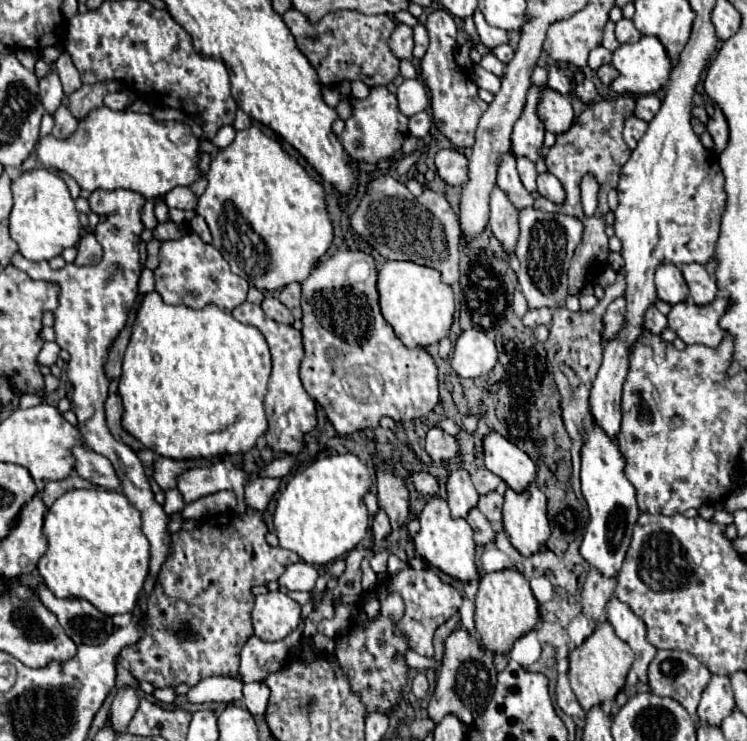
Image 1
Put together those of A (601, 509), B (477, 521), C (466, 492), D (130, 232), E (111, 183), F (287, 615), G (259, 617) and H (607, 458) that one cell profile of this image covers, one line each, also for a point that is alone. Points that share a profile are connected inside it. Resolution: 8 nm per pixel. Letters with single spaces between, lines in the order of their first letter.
A H
B
C
D
E
F G

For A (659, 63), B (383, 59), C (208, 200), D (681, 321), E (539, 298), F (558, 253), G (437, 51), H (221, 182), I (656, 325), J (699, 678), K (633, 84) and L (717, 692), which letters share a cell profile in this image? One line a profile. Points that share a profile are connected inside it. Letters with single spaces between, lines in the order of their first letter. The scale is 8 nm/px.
A K
B
C H
D
E F
G
I
J
L

